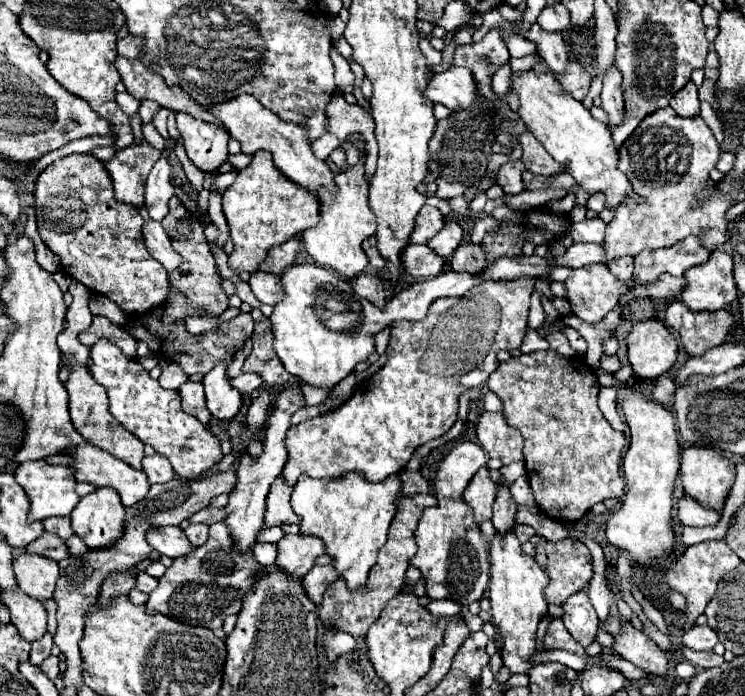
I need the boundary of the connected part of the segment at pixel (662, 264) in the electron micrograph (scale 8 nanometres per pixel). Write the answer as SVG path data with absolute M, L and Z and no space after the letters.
M689 236L687 240L675 244L673 248L661 248L661 250L643 250L635 256L635 270L633 278L637 284L651 284L659 278L659 274L673 274L683 276L685 270L691 266L703 264L711 252L707 252L695 236Z

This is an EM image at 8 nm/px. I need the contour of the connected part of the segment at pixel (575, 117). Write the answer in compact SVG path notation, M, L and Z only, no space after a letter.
M531 70L511 78L511 90L519 94L521 108L519 116L525 120L529 132L545 146L545 150L557 160L567 166L567 172L575 178L575 182L589 194L603 192L605 194L605 208L615 210L621 202L633 200L641 202L627 180L627 176L617 168L619 152L613 144L611 130L607 124L595 120L589 110L575 100L573 96L561 92L553 74L535 76Z

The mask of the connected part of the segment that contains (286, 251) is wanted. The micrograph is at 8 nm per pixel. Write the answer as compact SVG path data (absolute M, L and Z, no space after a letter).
M291 238L291 240L287 240L285 244L275 246L275 248L267 254L267 258L265 258L265 262L259 266L259 270L281 276L281 272L285 272L285 268L291 268L291 266L297 262L299 250L301 250L299 238Z

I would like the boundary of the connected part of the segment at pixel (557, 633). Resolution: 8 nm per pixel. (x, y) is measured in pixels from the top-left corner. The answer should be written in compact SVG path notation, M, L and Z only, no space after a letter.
M553 618L549 622L549 628L547 628L547 634L545 634L545 648L547 650L569 650L573 654L579 654L579 656L585 656L585 648L581 644L577 644L573 640L573 636L569 636L567 628L563 626L563 620L561 618Z

